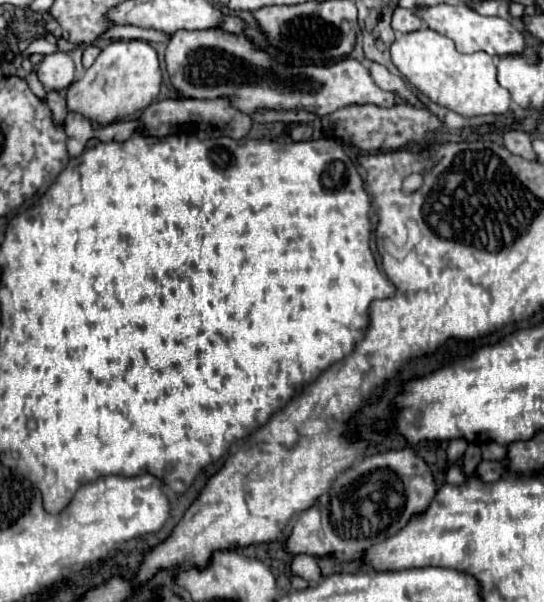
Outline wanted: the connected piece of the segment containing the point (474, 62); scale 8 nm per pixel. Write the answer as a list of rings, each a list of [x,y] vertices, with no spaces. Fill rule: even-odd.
[[[421,28],[417,32],[397,36],[391,44],[391,60],[413,88],[423,92],[431,102],[461,116],[505,114],[509,110],[511,94],[499,86],[495,60],[487,52],[461,54],[455,50],[451,38],[429,28]]]

